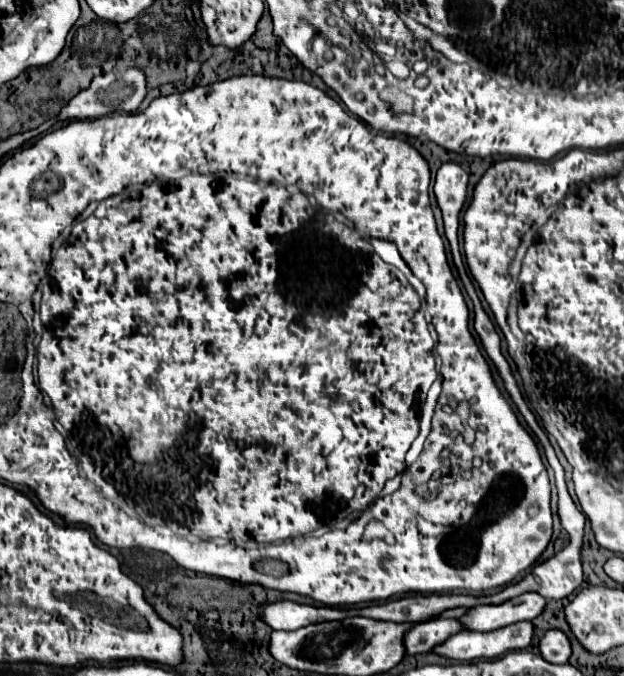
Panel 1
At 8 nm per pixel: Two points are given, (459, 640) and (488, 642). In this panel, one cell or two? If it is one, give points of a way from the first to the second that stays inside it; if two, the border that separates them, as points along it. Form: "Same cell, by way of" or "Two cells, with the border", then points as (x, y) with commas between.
Same cell, by way of (474, 641)

